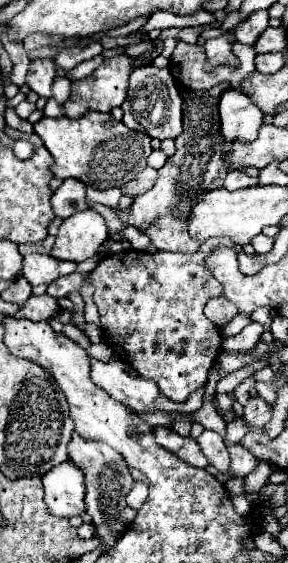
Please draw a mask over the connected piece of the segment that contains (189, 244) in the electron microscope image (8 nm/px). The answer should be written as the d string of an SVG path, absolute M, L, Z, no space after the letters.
M226 83L212 87L208 91L188 91L184 97L184 131L176 137L176 153L168 157L166 165L158 171L156 185L146 191L144 195L136 197L132 201L132 207L128 209L126 225L132 227L146 227L146 235L150 237L150 243L156 249L162 251L178 251L178 253L190 253L200 247L194 239L188 235L188 223L190 223L190 209L198 199L202 199L202 193L208 191L214 177L218 177L220 169L224 167L224 147L226 141L220 133L220 115L218 115L218 101L222 91L228 89Z

